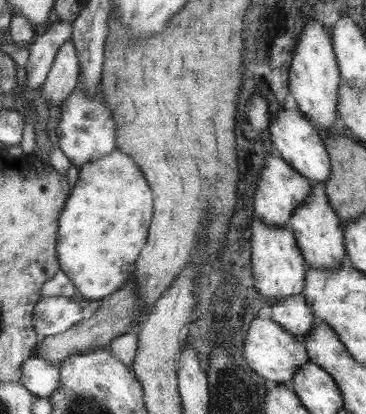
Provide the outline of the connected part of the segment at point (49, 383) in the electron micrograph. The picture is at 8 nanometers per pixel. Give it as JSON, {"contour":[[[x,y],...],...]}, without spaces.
{"contour":[[[33,351],[20,368],[20,381],[37,398],[47,398],[59,383],[58,365],[49,364],[45,359],[39,358]]]}

